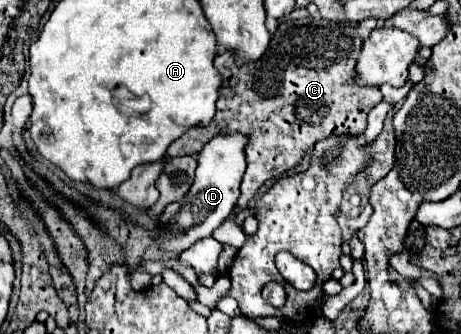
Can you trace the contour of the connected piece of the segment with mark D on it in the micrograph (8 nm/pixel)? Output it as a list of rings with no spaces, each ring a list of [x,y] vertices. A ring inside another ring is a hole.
[[[213,138],[207,142],[207,146],[199,152],[199,166],[195,172],[195,180],[189,188],[189,192],[179,200],[169,204],[163,214],[159,216],[157,228],[153,230],[153,236],[159,236],[161,250],[169,254],[181,254],[183,250],[191,248],[195,242],[199,242],[205,236],[211,236],[215,228],[221,226],[221,222],[231,214],[235,208],[241,192],[241,180],[245,174],[245,138]]]

